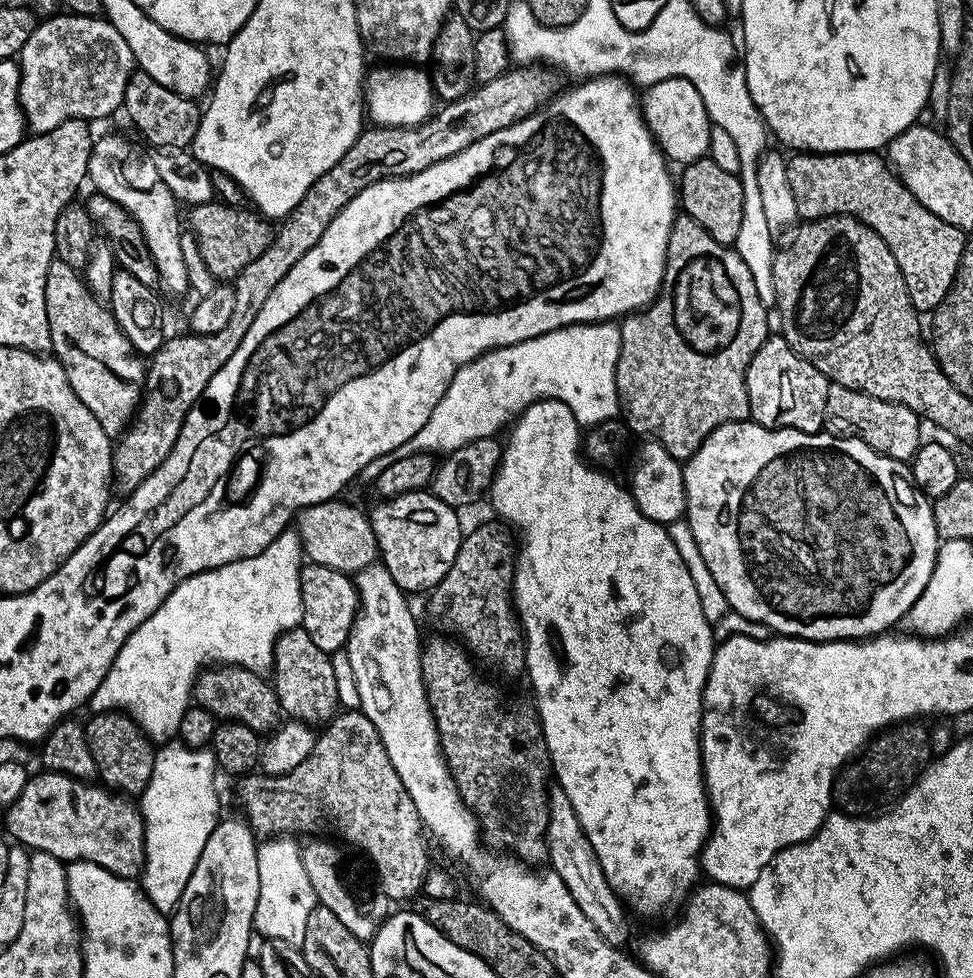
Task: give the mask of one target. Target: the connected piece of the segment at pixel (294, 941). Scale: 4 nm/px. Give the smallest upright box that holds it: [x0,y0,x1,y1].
[252,838,318,946]

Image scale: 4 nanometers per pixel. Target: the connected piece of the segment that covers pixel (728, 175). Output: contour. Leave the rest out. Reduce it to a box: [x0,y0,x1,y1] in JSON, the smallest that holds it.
[678,158,744,245]

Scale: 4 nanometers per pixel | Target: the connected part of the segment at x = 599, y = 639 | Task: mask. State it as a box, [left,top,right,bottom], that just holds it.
[490,400,714,916]

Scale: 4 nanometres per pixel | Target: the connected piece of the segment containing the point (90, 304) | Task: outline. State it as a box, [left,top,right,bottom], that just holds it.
[46,259,145,438]

